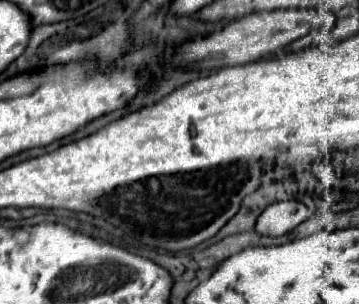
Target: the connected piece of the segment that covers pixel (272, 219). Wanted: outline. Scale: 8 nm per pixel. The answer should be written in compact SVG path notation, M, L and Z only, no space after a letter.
M300 202L270 204L256 220L256 232L262 236L282 236L308 218L308 208Z

